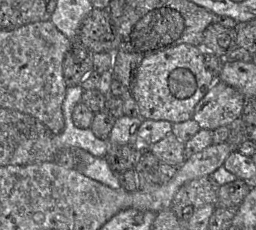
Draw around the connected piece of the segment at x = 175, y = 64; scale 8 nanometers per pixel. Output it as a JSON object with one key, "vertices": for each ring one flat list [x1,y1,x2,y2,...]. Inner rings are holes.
{"vertices":[[183,43,144,55,137,70,131,95,142,119,168,121,172,124,193,118,195,107,215,83,216,76,205,65,201,46]]}

